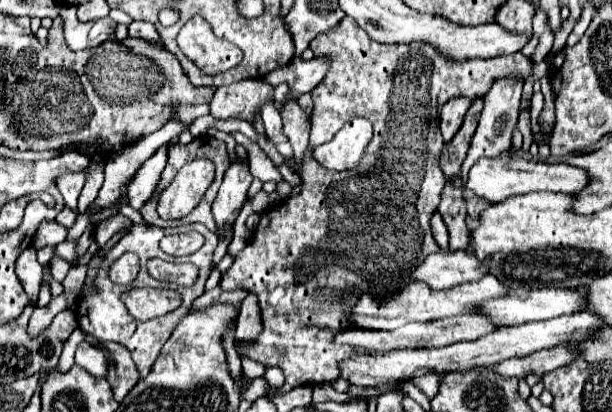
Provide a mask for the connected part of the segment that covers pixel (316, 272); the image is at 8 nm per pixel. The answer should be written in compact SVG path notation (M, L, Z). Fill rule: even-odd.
M345 16L343 22L331 30L331 34L319 34L319 38L315 38L309 46L315 54L315 58L327 58L329 60L329 72L325 74L325 78L317 84L317 88L311 92L313 96L313 112L311 112L311 138L309 138L309 152L307 156L303 158L303 164L301 164L301 176L303 176L303 186L301 186L301 192L299 196L293 196L291 200L285 200L277 206L273 206L271 210L263 212L261 214L261 220L257 224L257 230L253 232L251 240L247 242L247 246L237 254L233 266L223 274L221 278L221 288L223 290L237 290L237 288L243 288L247 292L253 292L259 296L259 306L261 306L261 316L263 316L263 332L259 334L257 342L251 344L251 346L245 346L247 350L247 356L253 358L255 362L261 362L263 366L277 366L283 370L283 376L285 376L285 384L281 390L273 390L277 394L283 394L283 392L289 392L301 384L327 384L327 382L333 382L337 380L339 376L339 370L337 370L337 364L347 358L347 354L357 354L357 352L363 352L363 350L349 350L349 348L337 348L333 344L333 336L335 332L343 326L343 322L347 322L347 314L343 314L343 310L347 308L347 294L349 298L355 298L355 294L361 294L363 290L375 290L375 294L387 294L391 290L397 290L399 286L411 282L407 278L407 274L411 274L411 270L415 270L415 266L419 262L423 262L423 258L427 258L427 254L431 252L439 252L439 246L435 244L433 236L431 236L431 226L429 226L429 220L431 216L437 212L439 208L439 198L441 198L441 190L445 186L445 178L443 178L443 172L439 168L439 154L443 150L443 138L441 138L441 130L439 130L439 110L443 108L443 104L455 96L465 96L469 100L477 100L477 98L485 98L485 94L491 90L493 82L499 80L499 78L519 78L521 82L527 82L529 76L533 76L533 62L529 58L525 58L523 54L513 54L513 56L495 56L495 58L489 58L489 60L483 60L483 58L471 58L471 60L451 60L451 58L445 58L443 54L439 54L439 50L435 50L431 44L425 44L425 42L411 42L411 44L379 44L375 40L371 40L367 36L365 30L359 28L359 24ZM353 116L363 116L367 120L371 120L373 124L373 138L371 142L367 144L365 148L365 154L359 162L359 166L351 168L351 170L345 170L345 172L333 172L333 170L327 170L323 168L321 164L317 164L311 156L311 150L317 148L319 144L323 142L329 142L337 130Z

